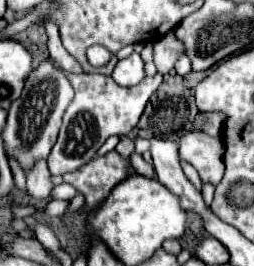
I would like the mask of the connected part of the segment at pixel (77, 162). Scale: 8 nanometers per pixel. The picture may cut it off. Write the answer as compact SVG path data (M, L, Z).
M85 72L69 74L69 80L75 88L75 98L63 116L57 144L53 146L47 158L49 172L55 176L63 176L65 172L73 172L75 168L81 168L97 154L97 150L109 136L129 134L137 126L147 100L159 88L161 74L157 72L155 76L143 78L139 84L129 88L119 86L111 76L103 76L103 74L85 74Z

